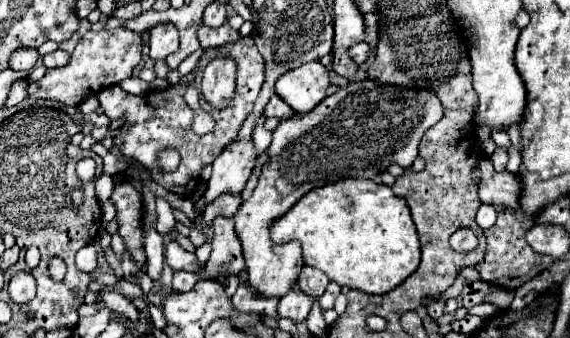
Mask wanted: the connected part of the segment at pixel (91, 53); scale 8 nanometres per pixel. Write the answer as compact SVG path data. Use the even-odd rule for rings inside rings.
M128 28L86 32L82 40L76 44L70 62L62 68L48 70L42 80L30 82L28 96L42 98L42 100L60 100L66 106L78 106L84 98L98 94L100 90L120 84L122 80L130 78L134 66L140 62L142 62L140 34Z

